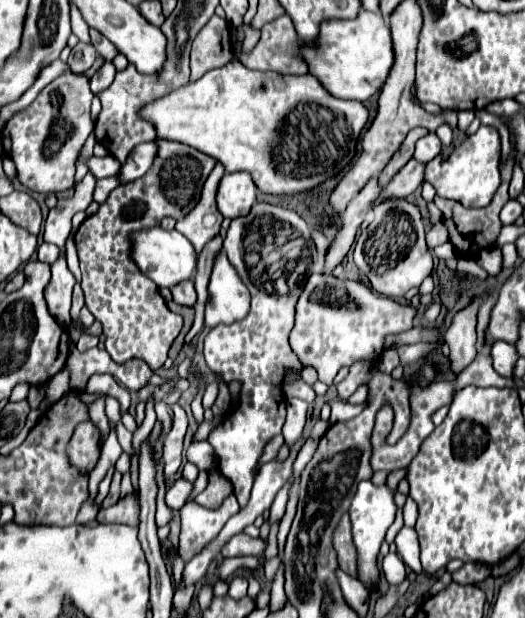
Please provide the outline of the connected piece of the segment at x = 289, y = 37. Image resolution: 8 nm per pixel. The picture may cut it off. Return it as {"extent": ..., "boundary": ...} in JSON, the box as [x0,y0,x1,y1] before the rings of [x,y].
{"extent":[240,16,308,74],"boundary":[[[280,16],[276,22],[270,22],[268,26],[262,28],[260,42],[250,54],[240,52],[240,60],[242,60],[242,64],[250,66],[252,70],[278,70],[282,74],[308,74],[308,66],[300,58],[298,46],[300,46],[300,42],[298,42],[298,36],[294,34],[294,26],[292,26],[290,18],[288,16]]]}

